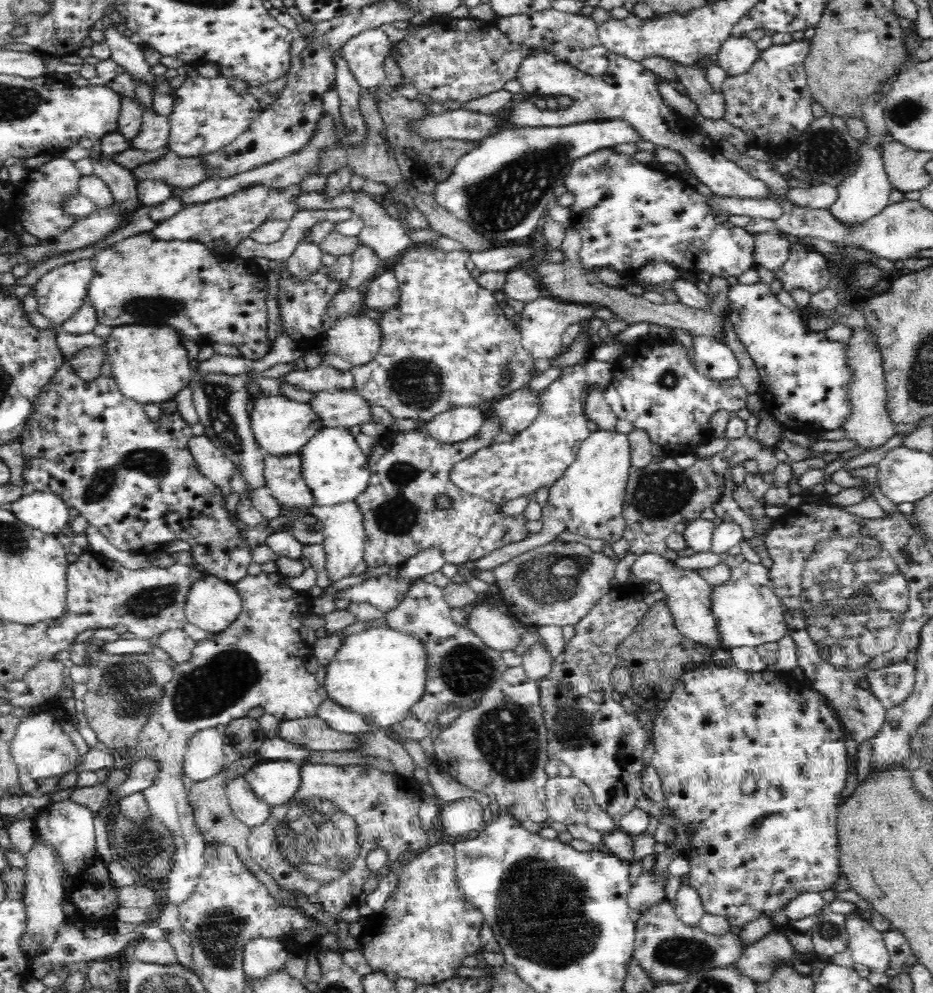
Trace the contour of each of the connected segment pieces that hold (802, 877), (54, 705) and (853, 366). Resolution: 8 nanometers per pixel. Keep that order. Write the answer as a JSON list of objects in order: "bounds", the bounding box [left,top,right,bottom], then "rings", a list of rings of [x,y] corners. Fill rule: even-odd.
[{"bounds":[651,662,848,927],"rings":[[[709,662],[706,665],[696,666],[692,671],[686,671],[680,675],[674,691],[665,701],[664,708],[657,714],[652,726],[654,754],[651,763],[660,775],[665,796],[664,806],[670,808],[669,811],[674,820],[686,824],[686,832],[692,839],[690,849],[681,852],[689,862],[687,872],[690,875],[689,884],[699,894],[706,914],[723,916],[724,919],[730,921],[732,926],[742,927],[746,922],[758,916],[780,912],[798,894],[830,890],[834,888],[841,872],[837,820],[839,806],[842,804],[842,790],[844,790],[846,776],[848,776],[846,766],[848,752],[844,743],[846,738],[828,706],[830,705],[828,698],[818,690],[811,688],[811,683],[792,678],[792,687],[790,687],[790,680],[782,680],[782,678],[782,675],[775,676],[769,670],[765,672],[740,670],[730,662],[721,665]],[[749,770],[750,776],[756,782],[756,788],[752,792],[754,798],[750,798],[750,794],[744,794],[742,790],[742,782],[748,776]]]},{"bounds":[10,698,78,795],"rings":[[[57,698],[42,705],[27,707],[28,715],[20,717],[10,742],[10,756],[19,772],[19,784],[27,795],[38,794],[36,780],[52,778],[74,769],[78,763],[78,747],[64,732],[61,724],[70,716],[60,707]]]},{"bounds":[839,328,895,450],"rings":[[[856,328],[854,336],[848,342],[845,368],[849,379],[845,386],[845,398],[849,404],[849,413],[839,426],[847,434],[848,440],[858,442],[862,450],[876,450],[895,434],[894,421],[890,418],[887,407],[887,392],[884,388],[885,370],[882,364],[880,348],[876,348],[874,338],[868,330]]]}]

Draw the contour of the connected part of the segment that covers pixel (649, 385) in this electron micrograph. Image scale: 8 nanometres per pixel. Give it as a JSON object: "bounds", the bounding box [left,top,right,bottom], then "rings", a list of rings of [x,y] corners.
{"bounds":[604,339,750,455],"rings":[[[647,339],[626,346],[604,396],[616,417],[644,429],[654,444],[660,444],[666,454],[675,455],[694,453],[697,446],[710,442],[713,435],[708,422],[714,413],[747,408],[750,393],[738,377],[714,380],[702,376],[692,367],[686,348],[677,341],[657,344]]]}

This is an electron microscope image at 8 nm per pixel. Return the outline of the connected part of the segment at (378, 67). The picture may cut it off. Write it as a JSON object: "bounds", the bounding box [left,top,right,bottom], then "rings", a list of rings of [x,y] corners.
{"bounds":[342,27,392,89],"rings":[[[380,27],[364,29],[343,42],[342,55],[361,89],[380,88],[386,84],[384,60],[390,46],[392,42]]]}

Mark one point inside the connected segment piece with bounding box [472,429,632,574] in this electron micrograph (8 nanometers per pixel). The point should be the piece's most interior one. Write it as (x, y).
(588, 499)

